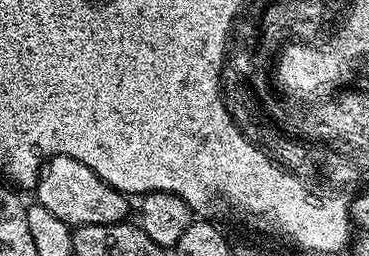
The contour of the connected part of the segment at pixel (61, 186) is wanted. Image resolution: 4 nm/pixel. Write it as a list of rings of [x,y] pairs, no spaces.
[[[68,155],[49,158],[41,170],[36,186],[37,204],[42,205],[52,215],[56,215],[64,224],[71,227],[86,224],[116,224],[125,222],[130,217],[131,198],[92,171],[80,159],[72,159]]]

